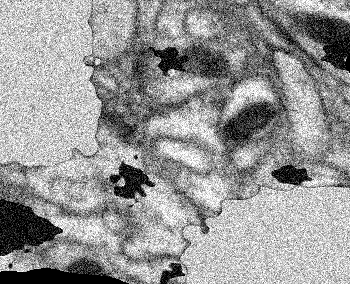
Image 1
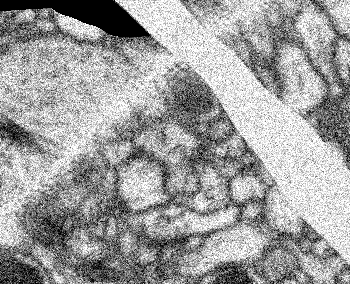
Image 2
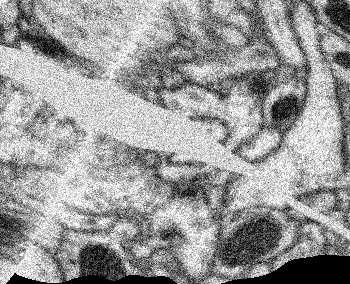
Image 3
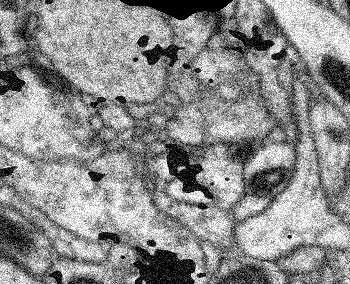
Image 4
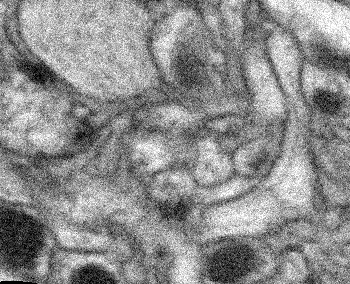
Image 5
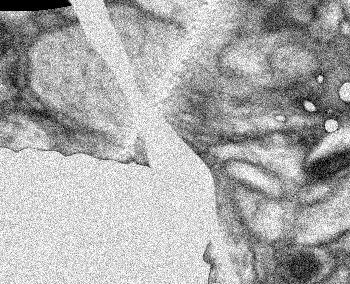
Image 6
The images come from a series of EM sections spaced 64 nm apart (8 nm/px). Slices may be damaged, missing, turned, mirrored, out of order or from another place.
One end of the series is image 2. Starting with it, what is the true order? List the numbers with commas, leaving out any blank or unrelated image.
2, 5, 3, 4, 6, 1

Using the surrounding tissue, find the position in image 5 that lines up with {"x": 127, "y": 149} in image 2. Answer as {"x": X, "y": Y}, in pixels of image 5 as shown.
{"x": 128, "y": 122}

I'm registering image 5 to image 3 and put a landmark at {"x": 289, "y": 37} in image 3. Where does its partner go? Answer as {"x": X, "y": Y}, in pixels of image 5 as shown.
{"x": 268, "y": 75}

